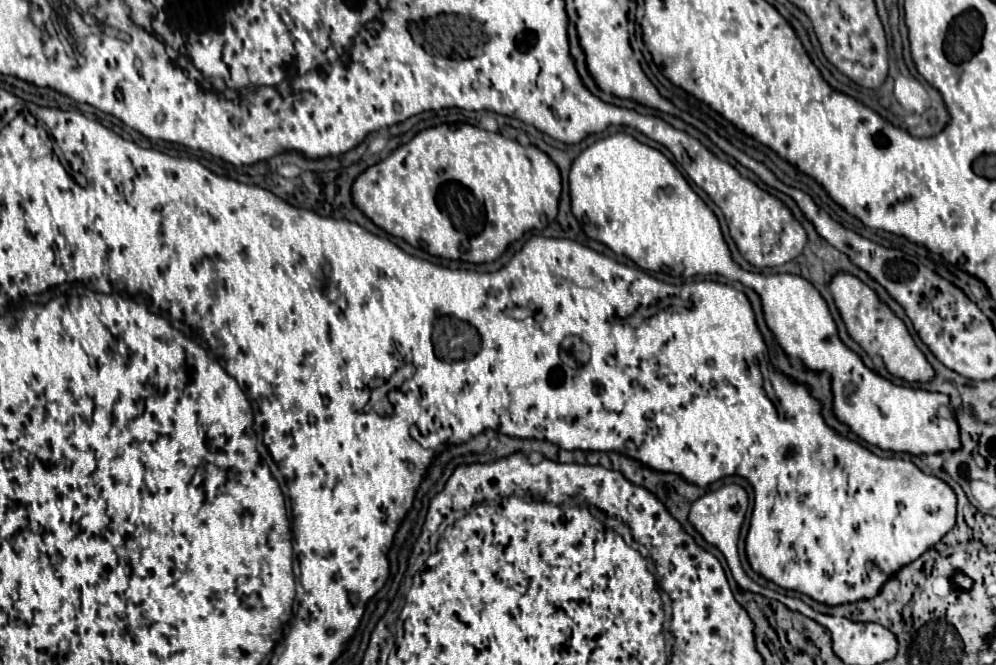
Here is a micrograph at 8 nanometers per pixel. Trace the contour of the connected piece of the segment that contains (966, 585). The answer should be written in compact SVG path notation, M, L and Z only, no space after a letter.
M954 571L950 577L950 589L952 591L970 591L972 585L974 585L974 581L968 575L964 575L962 571Z

